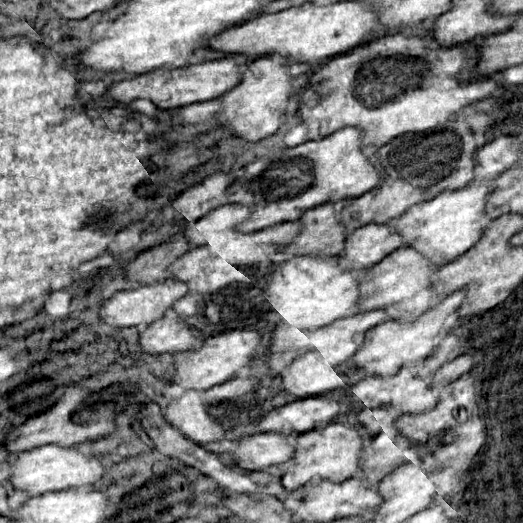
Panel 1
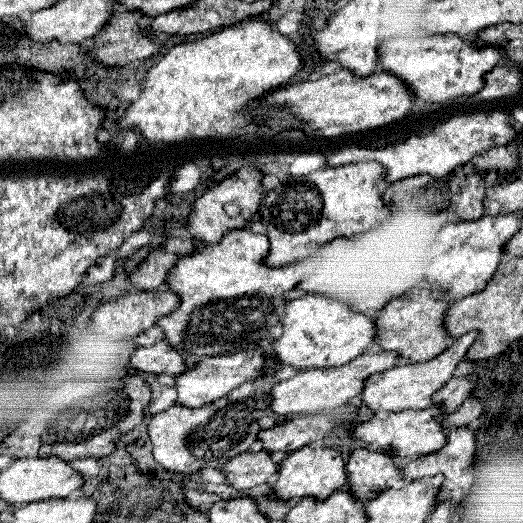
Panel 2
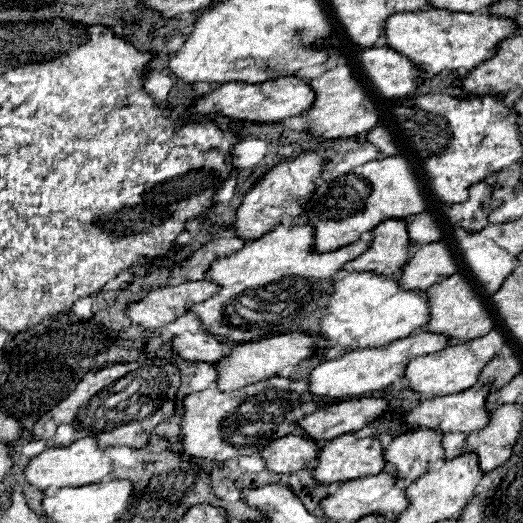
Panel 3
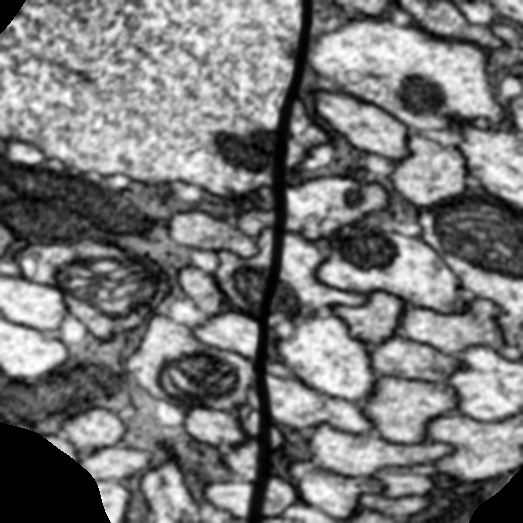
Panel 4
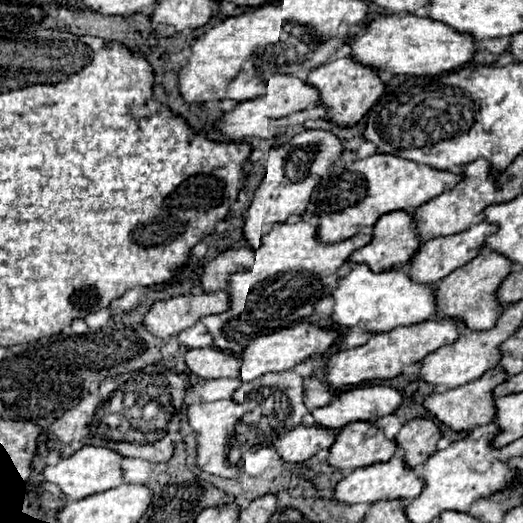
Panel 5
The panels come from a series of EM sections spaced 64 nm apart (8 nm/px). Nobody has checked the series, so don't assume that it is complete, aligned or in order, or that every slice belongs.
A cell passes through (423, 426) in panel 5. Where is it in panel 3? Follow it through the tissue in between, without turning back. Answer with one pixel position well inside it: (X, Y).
(412, 453)

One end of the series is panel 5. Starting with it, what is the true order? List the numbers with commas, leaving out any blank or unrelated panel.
5, 4, 3, 2, 1

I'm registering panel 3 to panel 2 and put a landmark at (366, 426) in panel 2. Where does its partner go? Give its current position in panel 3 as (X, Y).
(397, 415)

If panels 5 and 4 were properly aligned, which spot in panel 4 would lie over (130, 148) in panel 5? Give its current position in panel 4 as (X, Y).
(278, 75)

